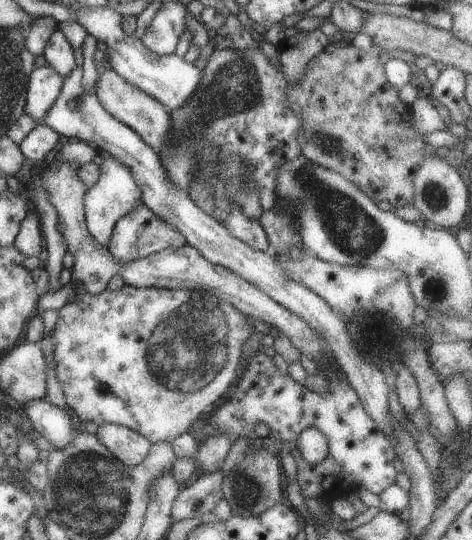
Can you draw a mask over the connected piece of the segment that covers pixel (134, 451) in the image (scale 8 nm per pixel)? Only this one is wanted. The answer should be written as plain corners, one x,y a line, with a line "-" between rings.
107,423
102,424
97,431
98,454
120,460
124,467
131,468
144,461
150,453
151,443
147,437
133,429

